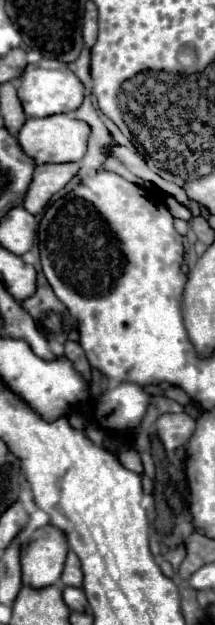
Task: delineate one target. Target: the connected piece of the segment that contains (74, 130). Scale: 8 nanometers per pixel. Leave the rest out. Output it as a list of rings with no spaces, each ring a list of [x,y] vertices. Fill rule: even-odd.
[[[56,114],[56,116],[46,116],[46,118],[28,118],[16,138],[18,138],[20,148],[24,148],[24,154],[32,156],[36,164],[54,164],[54,162],[80,160],[86,152],[88,132],[90,128],[82,120],[76,120],[70,114]]]

